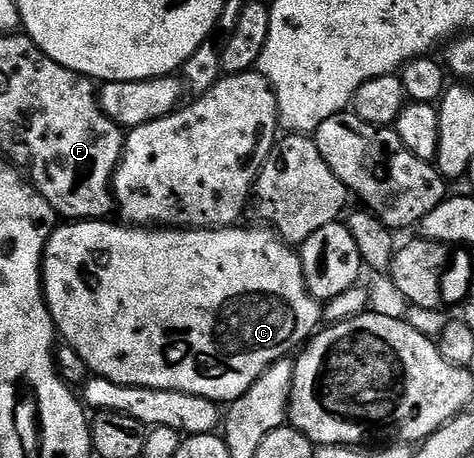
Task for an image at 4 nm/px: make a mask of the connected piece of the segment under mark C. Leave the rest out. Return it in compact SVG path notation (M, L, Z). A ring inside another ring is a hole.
M73 220L68 224L58 225L47 240L41 263L45 303L49 305L56 333L60 337L62 334L65 337L62 339L68 346L75 348L75 352L83 356L83 360L96 377L106 378L120 386L142 386L148 390L174 390L210 398L218 404L228 404L243 396L243 392L247 392L247 388L251 388L251 384L255 384L255 380L263 376L268 366L283 357L292 355L298 347L318 333L323 322L322 303L313 298L307 288L300 253L288 242L284 242L277 235L276 230L262 228L260 225L248 230L245 224L224 226L222 230L142 228L114 222L113 220Z

